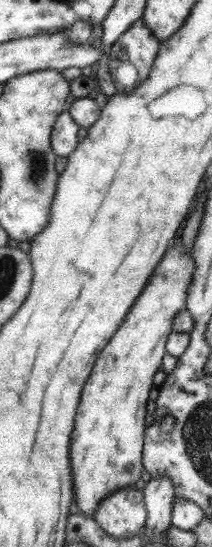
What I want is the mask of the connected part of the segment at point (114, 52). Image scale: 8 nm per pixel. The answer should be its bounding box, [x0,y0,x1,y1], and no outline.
[108,20,161,88]

